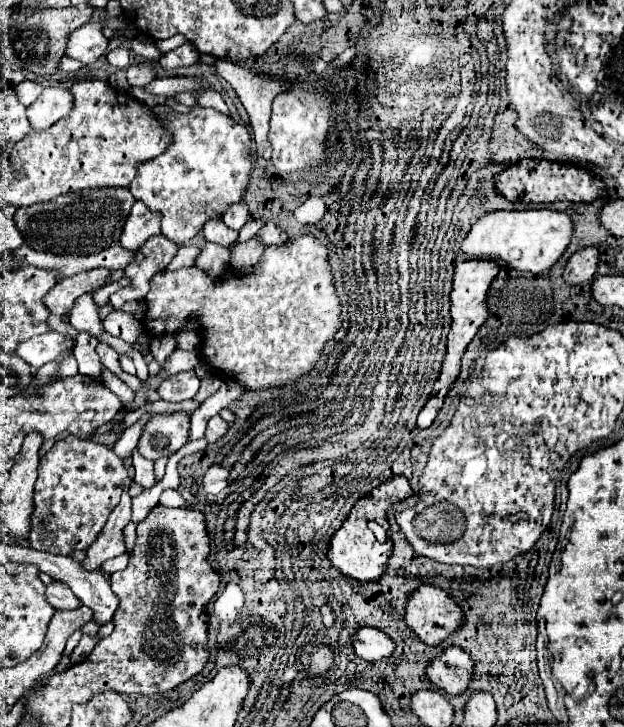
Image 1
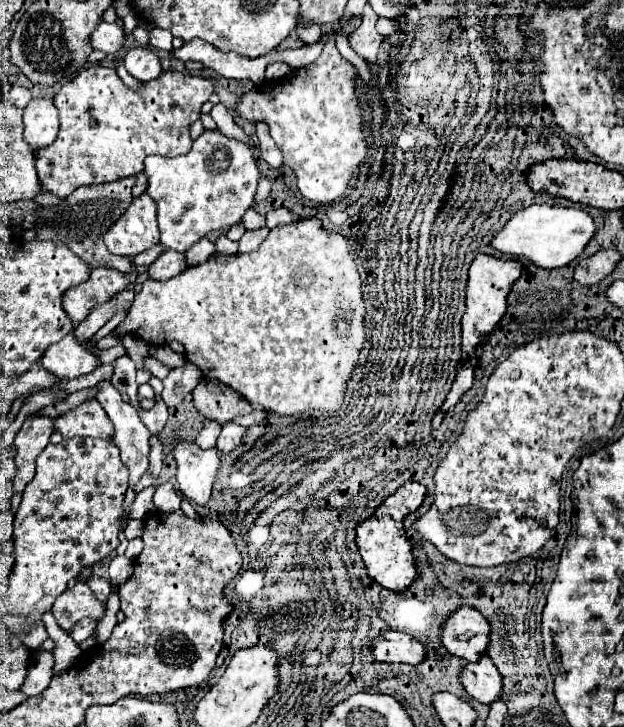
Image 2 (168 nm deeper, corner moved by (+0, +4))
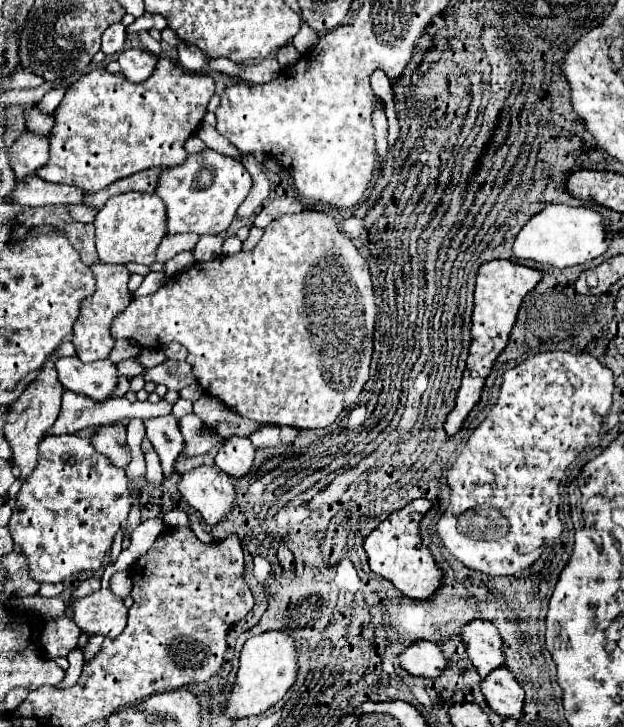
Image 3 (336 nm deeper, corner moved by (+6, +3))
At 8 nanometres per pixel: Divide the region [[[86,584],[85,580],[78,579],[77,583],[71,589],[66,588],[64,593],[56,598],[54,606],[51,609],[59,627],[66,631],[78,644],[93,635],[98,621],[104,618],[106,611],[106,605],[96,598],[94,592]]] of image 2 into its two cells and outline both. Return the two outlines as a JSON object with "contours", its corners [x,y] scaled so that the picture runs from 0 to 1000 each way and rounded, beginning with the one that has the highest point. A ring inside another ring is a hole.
{"contours":[[[[127,798],[114,809],[106,809],[87,827],[82,842],[95,862],[112,872],[115,862],[138,850],[162,854],[167,850],[170,832],[159,827],[143,810],[136,798]]],[[[136,849],[122,857],[119,862],[115,862],[115,868],[112,869],[111,875],[119,879],[122,884],[128,886],[141,876],[149,873],[154,860],[157,860],[157,854],[154,854],[154,851],[147,851],[147,849]]]]}

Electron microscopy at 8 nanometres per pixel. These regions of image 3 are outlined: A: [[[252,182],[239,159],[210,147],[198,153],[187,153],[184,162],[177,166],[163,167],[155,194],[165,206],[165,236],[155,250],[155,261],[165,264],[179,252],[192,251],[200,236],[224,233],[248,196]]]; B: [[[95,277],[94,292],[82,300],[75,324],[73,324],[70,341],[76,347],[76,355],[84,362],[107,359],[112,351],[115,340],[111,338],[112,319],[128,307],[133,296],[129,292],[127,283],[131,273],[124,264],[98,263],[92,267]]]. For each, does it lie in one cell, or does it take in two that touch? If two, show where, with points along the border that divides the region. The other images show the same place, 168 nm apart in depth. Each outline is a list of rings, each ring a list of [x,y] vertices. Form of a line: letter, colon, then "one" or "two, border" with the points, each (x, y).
A: two, border (165, 235), (191, 232), (195, 233), (198, 237)
B: one

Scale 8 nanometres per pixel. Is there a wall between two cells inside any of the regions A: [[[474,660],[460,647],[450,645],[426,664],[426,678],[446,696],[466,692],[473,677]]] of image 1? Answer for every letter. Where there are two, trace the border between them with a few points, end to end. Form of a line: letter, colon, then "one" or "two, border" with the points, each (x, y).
A: one

